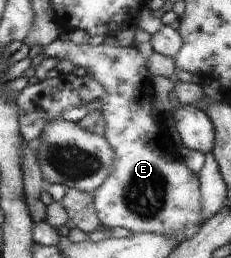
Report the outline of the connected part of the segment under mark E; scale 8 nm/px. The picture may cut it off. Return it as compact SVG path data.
M58 37L38 51L44 54L47 59L67 60L77 67L85 68L89 71L87 76L90 76L105 90L105 95L102 98L104 119L102 136L111 146L114 158L111 173L92 194L93 209L99 223L107 229L121 227L134 234L156 233L171 236L177 234L179 242L185 241L193 230L205 222L203 207L201 207L199 175L193 173L180 156L179 145L181 141L176 130L176 118L173 110L167 112L153 110L156 96L152 82L153 77L146 66L147 59L143 58L135 46L121 48L117 43L109 40L99 46L94 46L89 43L77 45Z

